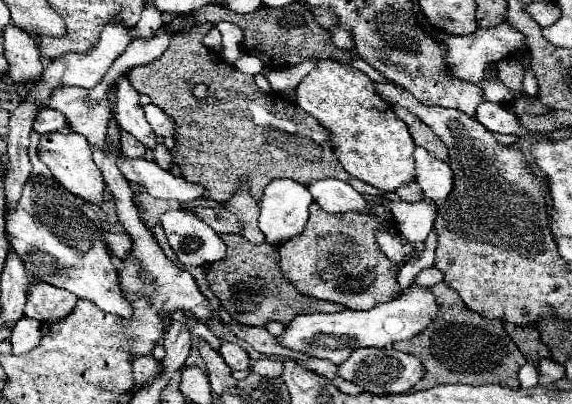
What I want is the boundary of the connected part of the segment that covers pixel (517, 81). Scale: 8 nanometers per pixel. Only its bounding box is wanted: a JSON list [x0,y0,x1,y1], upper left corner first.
[496,59,524,89]

